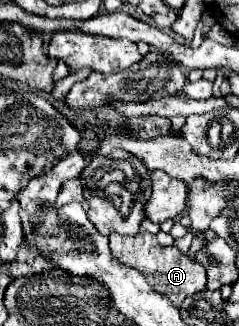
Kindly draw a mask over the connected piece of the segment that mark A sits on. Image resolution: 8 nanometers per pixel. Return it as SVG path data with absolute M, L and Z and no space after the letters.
M116 231L110 233L110 251L112 255L124 263L126 267L134 267L140 273L144 273L146 279L150 279L152 289L156 293L168 297L176 307L196 291L202 291L206 287L206 271L200 263L190 259L188 255L180 253L174 245L164 246L156 241L152 233L136 233L136 235L120 235Z

